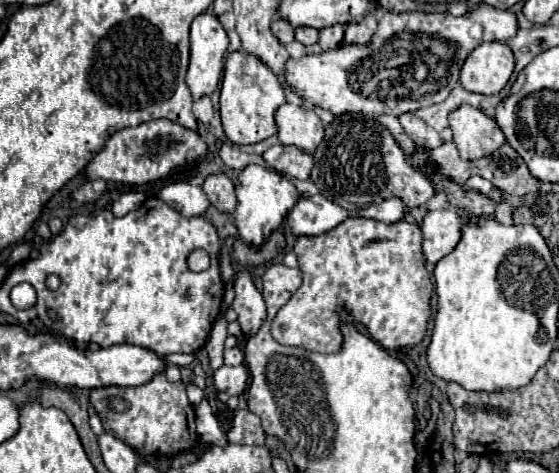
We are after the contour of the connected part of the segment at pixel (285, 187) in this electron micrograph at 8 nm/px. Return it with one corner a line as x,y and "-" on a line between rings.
247,165
239,175
237,209
233,213
241,239
247,245
259,247
271,235
271,231
283,225
287,211
297,203
297,199
299,199
299,191
285,175
261,165

